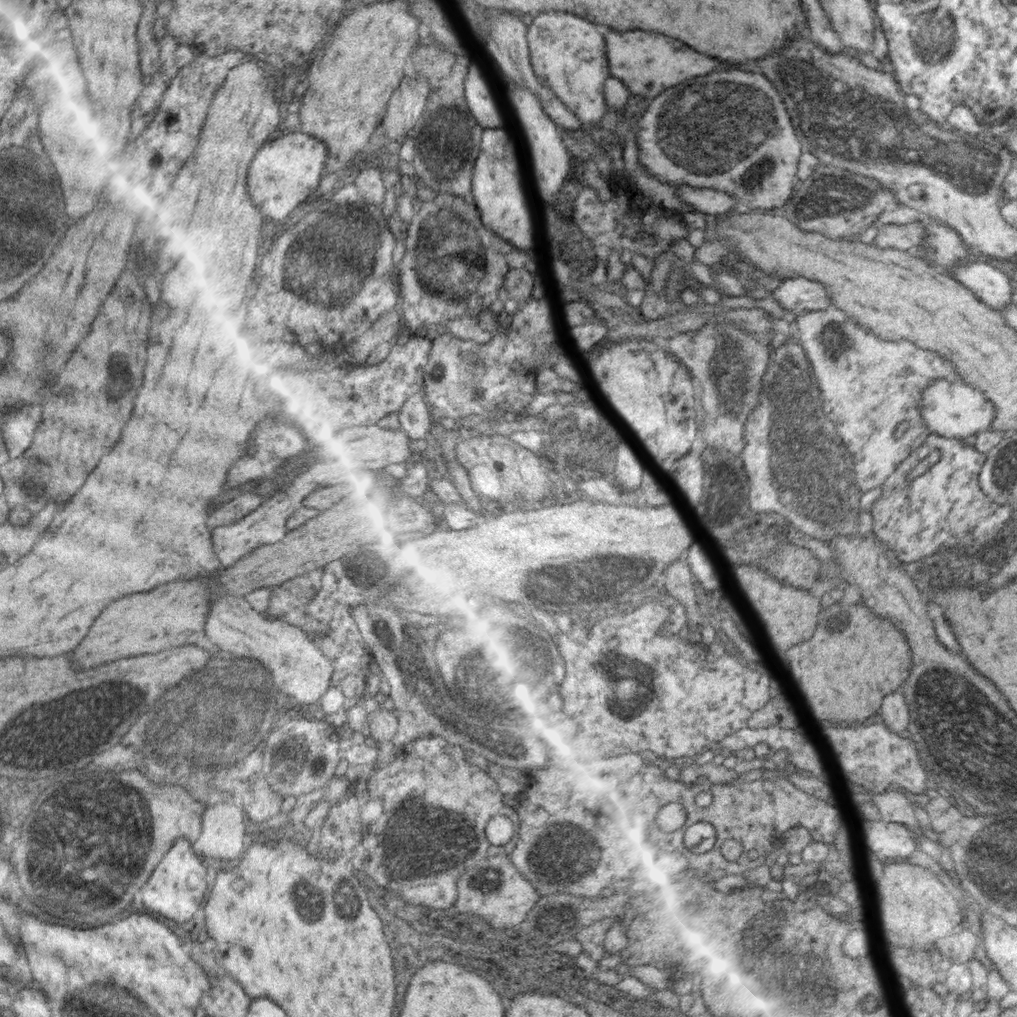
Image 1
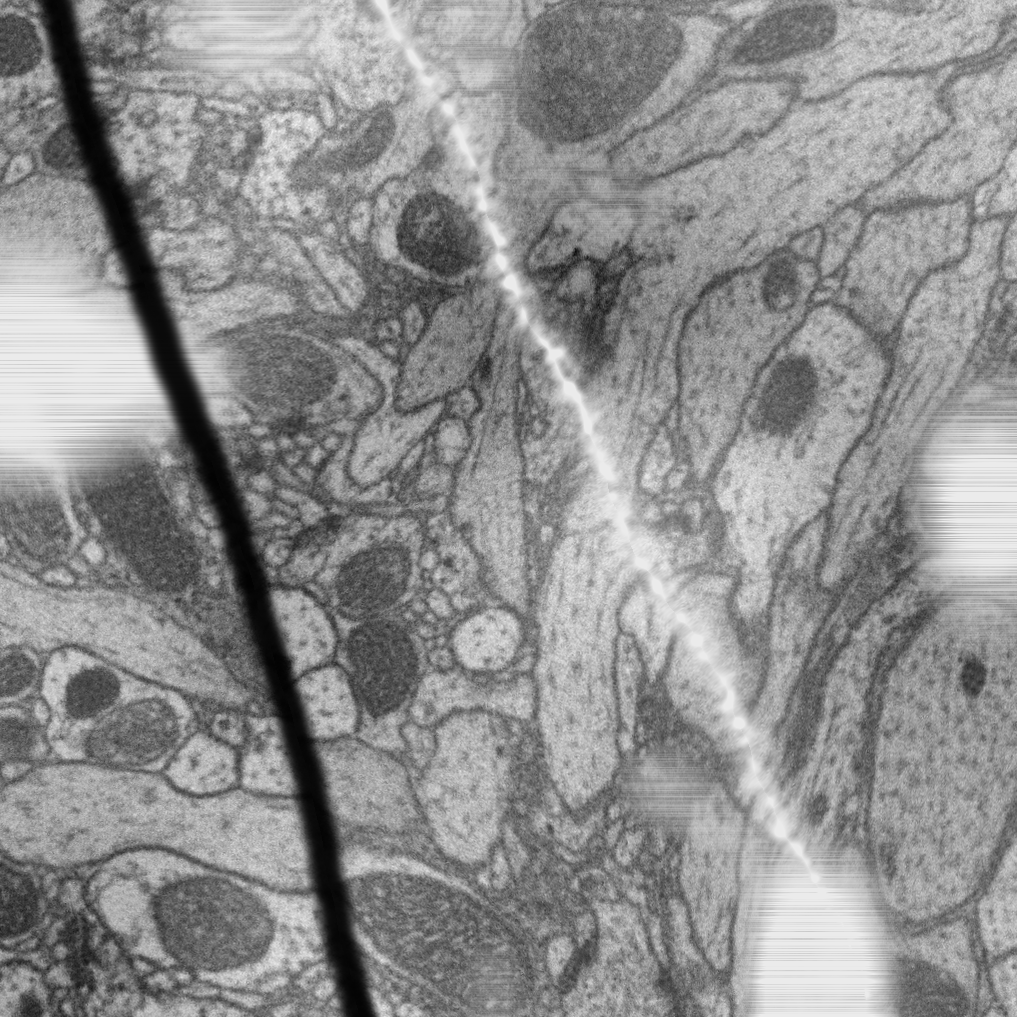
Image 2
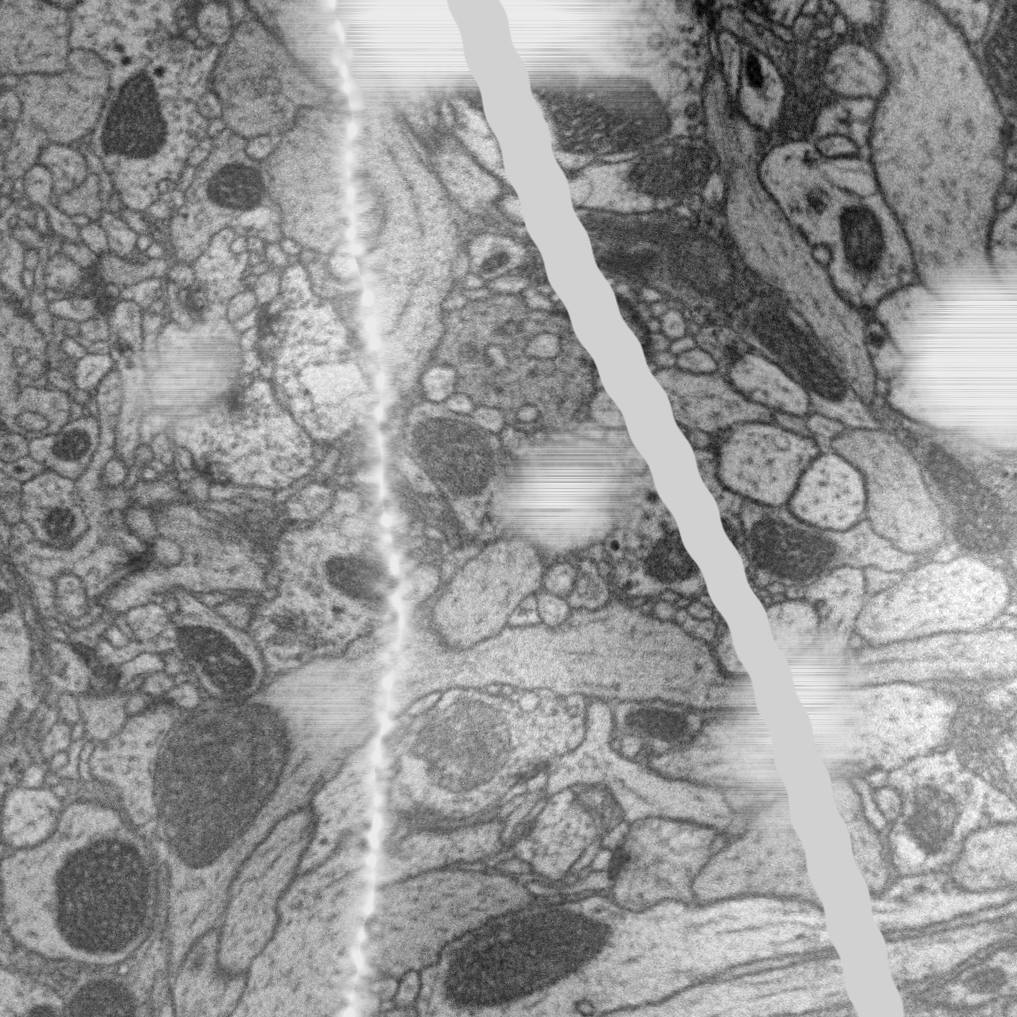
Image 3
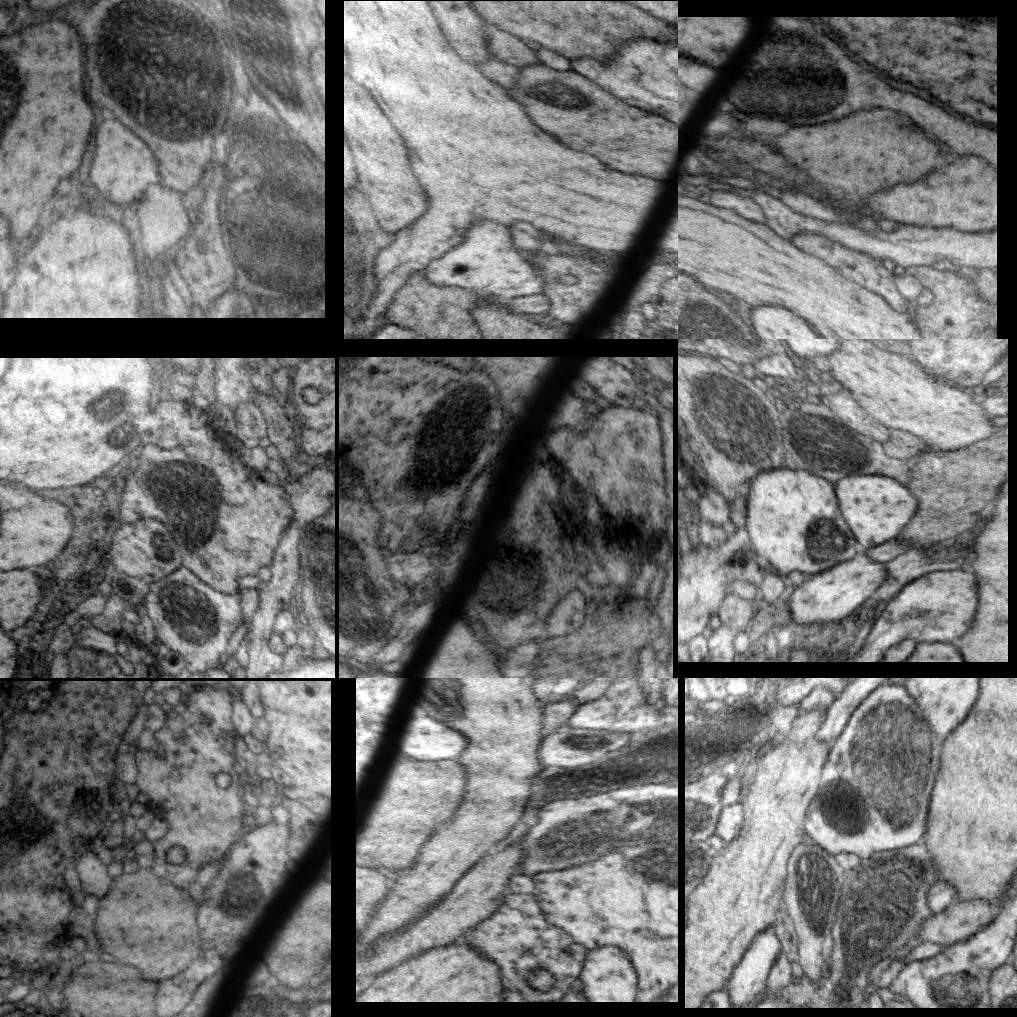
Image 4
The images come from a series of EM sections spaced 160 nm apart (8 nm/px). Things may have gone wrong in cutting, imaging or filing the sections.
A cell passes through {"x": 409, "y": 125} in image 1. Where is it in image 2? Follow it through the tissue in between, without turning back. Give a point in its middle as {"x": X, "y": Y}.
{"x": 452, "y": 690}

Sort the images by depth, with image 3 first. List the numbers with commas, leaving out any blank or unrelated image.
3, 2, 4, 1

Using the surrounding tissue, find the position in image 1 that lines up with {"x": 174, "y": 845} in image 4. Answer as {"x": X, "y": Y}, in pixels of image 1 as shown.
{"x": 804, "y": 830}

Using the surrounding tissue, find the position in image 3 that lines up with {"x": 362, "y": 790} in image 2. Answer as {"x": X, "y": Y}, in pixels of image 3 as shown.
{"x": 928, "y": 527}

